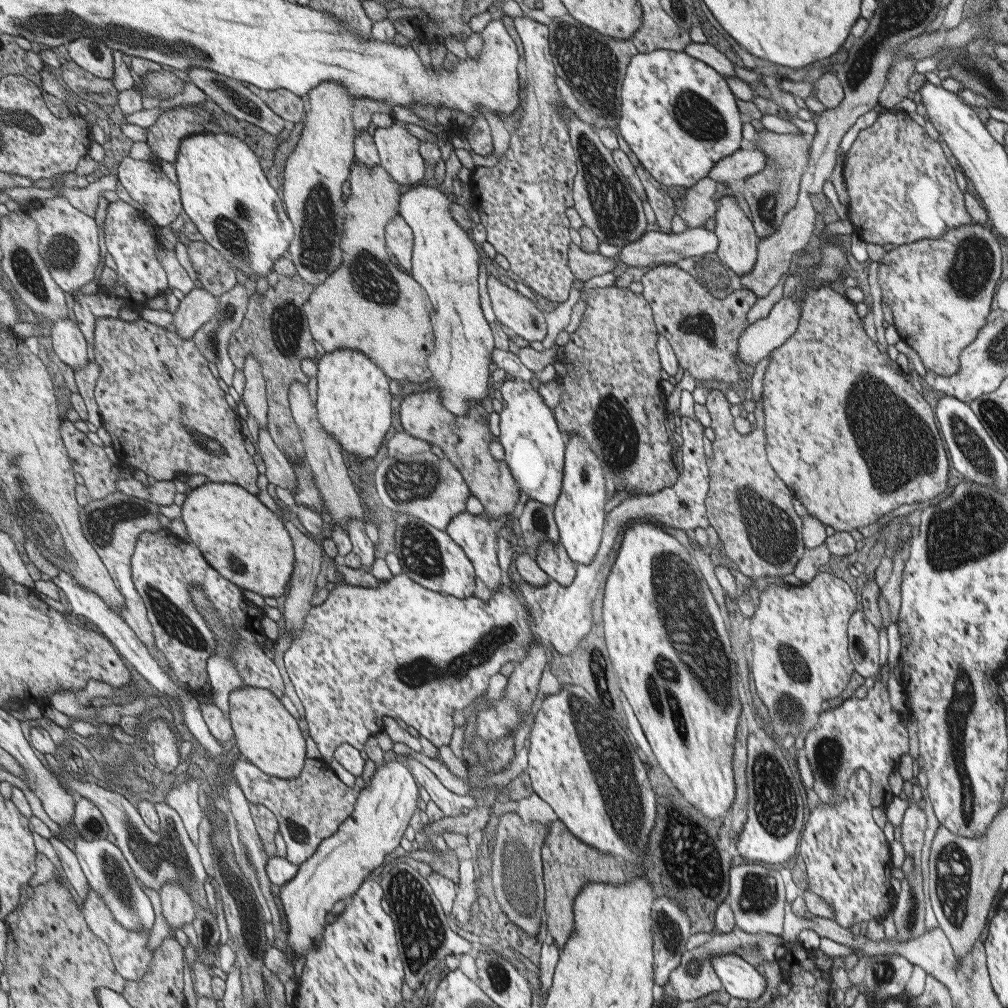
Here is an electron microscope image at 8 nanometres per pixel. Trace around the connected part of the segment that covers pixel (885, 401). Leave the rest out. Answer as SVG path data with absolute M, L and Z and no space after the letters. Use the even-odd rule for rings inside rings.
M821 287L817 290L806 289L799 298L800 317L795 332L775 350L770 352L770 360L765 369L762 381L762 411L764 416L764 432L766 436L766 459L775 471L775 475L785 484L795 499L805 507L807 513L819 520L824 526L831 526L834 531L849 532L857 530L875 521L889 512L895 512L899 505L925 505L933 497L947 492L947 484L951 484L951 461L947 452L947 441L943 440L942 429L939 428L935 404L911 384L913 380L901 376L899 369L891 369L885 360L885 354L877 349L877 342L867 337L863 331L861 319L855 313L854 303L844 298L831 288Z

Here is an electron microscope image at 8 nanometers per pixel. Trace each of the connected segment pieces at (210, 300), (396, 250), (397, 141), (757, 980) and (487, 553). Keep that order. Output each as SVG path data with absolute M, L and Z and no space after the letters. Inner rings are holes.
M194 289L185 294L174 314L176 333L183 338L190 339L195 333L218 313L220 298L211 294L209 290Z
M399 216L393 217L385 228L387 248L395 256L396 263L401 268L411 268L411 251L414 246L412 230L408 224Z
M393 122L386 128L375 127L372 135L379 166L404 187L417 182L425 174L419 140L411 136L401 123Z
M736 954L711 956L709 963L717 977L718 986L733 998L756 1001L763 993L765 980L753 966Z
M464 511L456 515L444 531L447 533L447 536L453 540L453 543L461 548L466 558L472 564L475 576L479 578L490 591L495 591L501 586L499 584L499 578L501 578L499 572L501 572L501 570L499 570L499 566L497 566L495 548L493 548L493 546L495 546L495 540L497 540L497 536L495 536L497 530L495 530L495 526L491 526L492 523L500 522L492 522L487 516L483 516L483 513L471 515Z

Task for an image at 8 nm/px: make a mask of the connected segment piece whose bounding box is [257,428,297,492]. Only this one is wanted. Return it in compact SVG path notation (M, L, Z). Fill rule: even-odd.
M265 428L257 440L259 454L266 466L266 476L273 485L290 492L297 488L297 474L288 456L278 447L272 434Z

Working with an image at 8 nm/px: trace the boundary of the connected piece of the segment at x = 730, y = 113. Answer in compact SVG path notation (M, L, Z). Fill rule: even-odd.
M659 49L653 52L637 53L632 56L625 69L623 81L621 81L620 100L616 104L620 107L620 117L616 126L619 130L621 137L629 146L629 149L635 154L638 162L649 173L656 182L663 186L683 186L688 189L693 186L701 178L709 175L713 170L714 164L721 160L724 156L733 155L739 150L739 142L741 142L741 120L735 108L735 98L731 96L725 80L715 72L709 65L704 64L702 61L696 60L688 53L683 51L671 51L670 49Z

